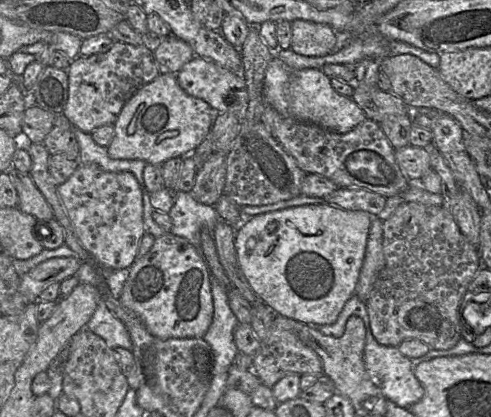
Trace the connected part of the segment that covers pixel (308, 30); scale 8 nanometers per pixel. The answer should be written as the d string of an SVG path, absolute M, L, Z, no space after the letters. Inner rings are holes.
M297 19L291 27L291 49L295 53L310 57L332 54L336 31L329 25Z

